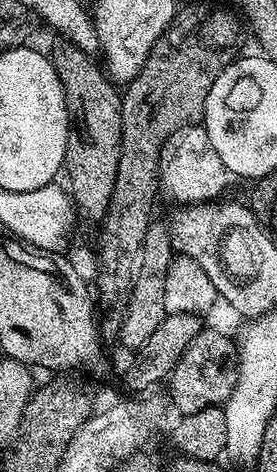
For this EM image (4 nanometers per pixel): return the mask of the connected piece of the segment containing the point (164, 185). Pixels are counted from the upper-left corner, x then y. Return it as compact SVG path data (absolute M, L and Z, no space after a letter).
M204 125L178 130L164 146L160 155L159 190L176 205L207 203L221 198L228 187L230 169L210 145L208 128Z

